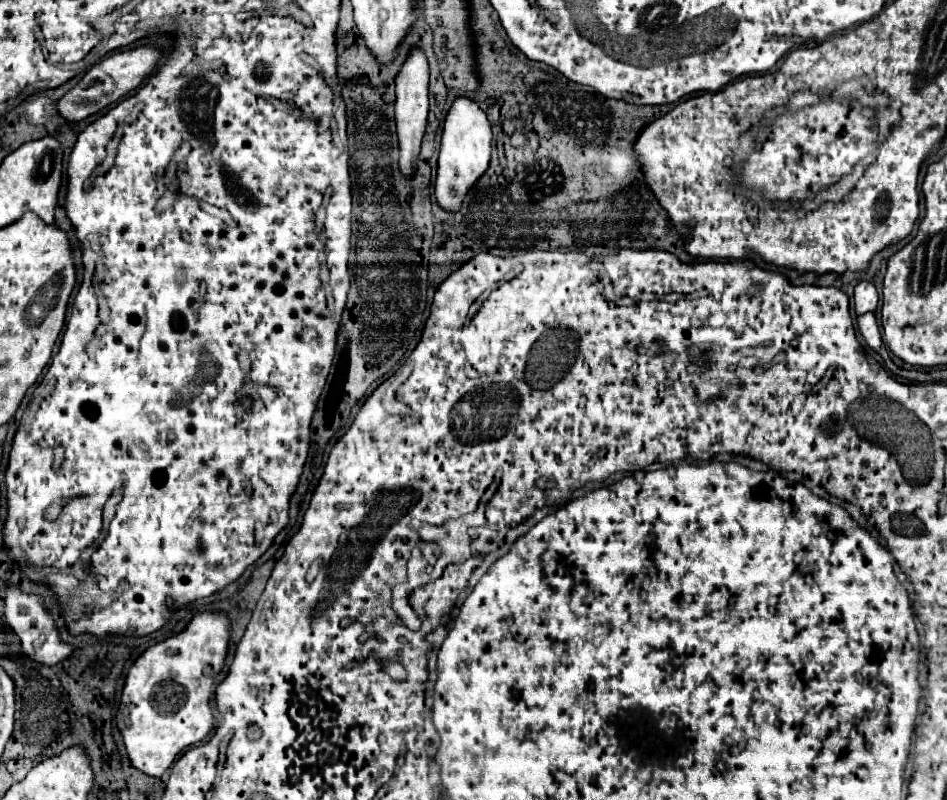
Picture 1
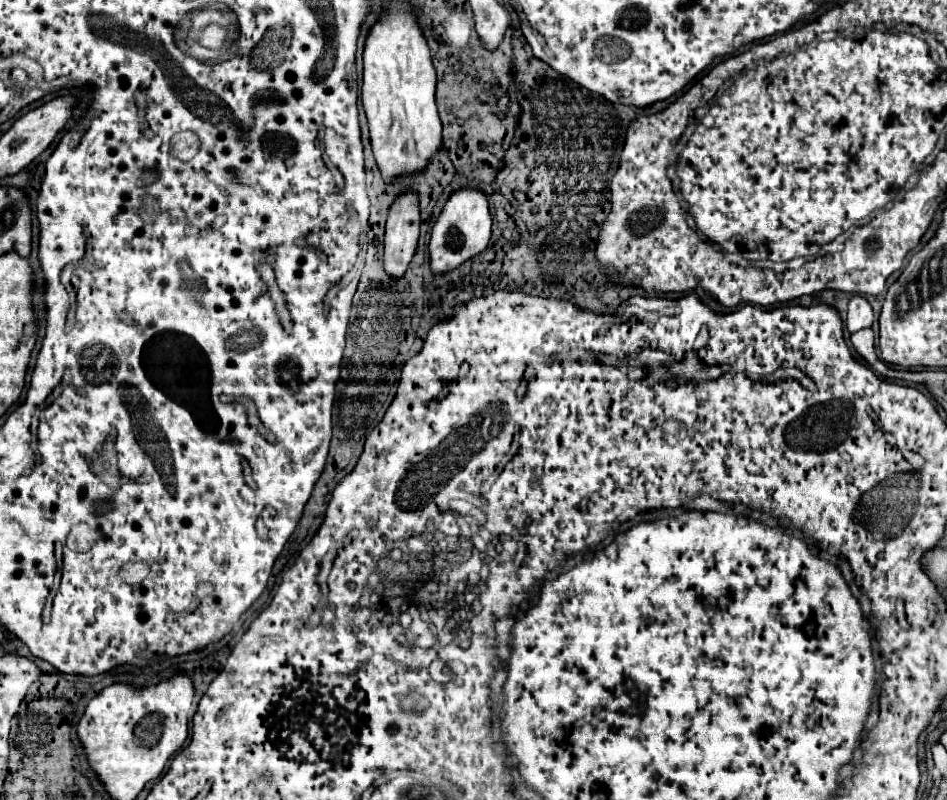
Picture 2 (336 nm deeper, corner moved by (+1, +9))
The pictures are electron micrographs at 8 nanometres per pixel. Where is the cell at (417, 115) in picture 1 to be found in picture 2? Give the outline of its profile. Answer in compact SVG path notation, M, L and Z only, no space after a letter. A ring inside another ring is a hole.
M415 193L399 195L393 203L385 231L383 267L389 279L401 279L415 255L419 239L419 205Z

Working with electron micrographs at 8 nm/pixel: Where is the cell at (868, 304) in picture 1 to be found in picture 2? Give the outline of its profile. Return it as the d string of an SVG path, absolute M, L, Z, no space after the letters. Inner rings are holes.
M861 295L851 297L849 313L847 313L847 321L845 323L847 323L849 333L855 333L855 331L871 327L871 323L873 323L873 309L871 309L871 305L869 305L869 301L865 297L861 297Z

